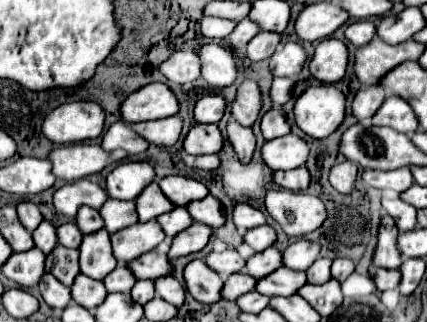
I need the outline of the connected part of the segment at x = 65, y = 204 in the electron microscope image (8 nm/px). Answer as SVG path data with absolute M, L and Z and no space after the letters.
M86 178L64 184L54 194L56 210L60 214L72 218L72 220L76 218L76 212L80 206L90 206L90 208L100 210L102 202L106 202L106 200L108 200L108 192L104 188L100 188L98 184L86 180Z

